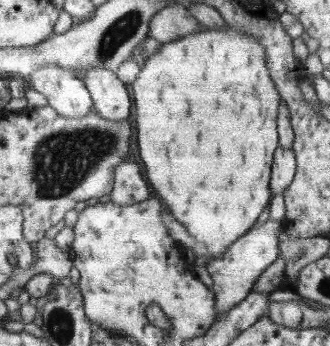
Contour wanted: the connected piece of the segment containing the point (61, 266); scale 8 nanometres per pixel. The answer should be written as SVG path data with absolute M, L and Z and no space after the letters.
M45 237L36 243L36 263L32 269L26 273L30 277L41 273L51 273L57 280L64 279L72 271L73 261L71 253L62 251L54 240Z

